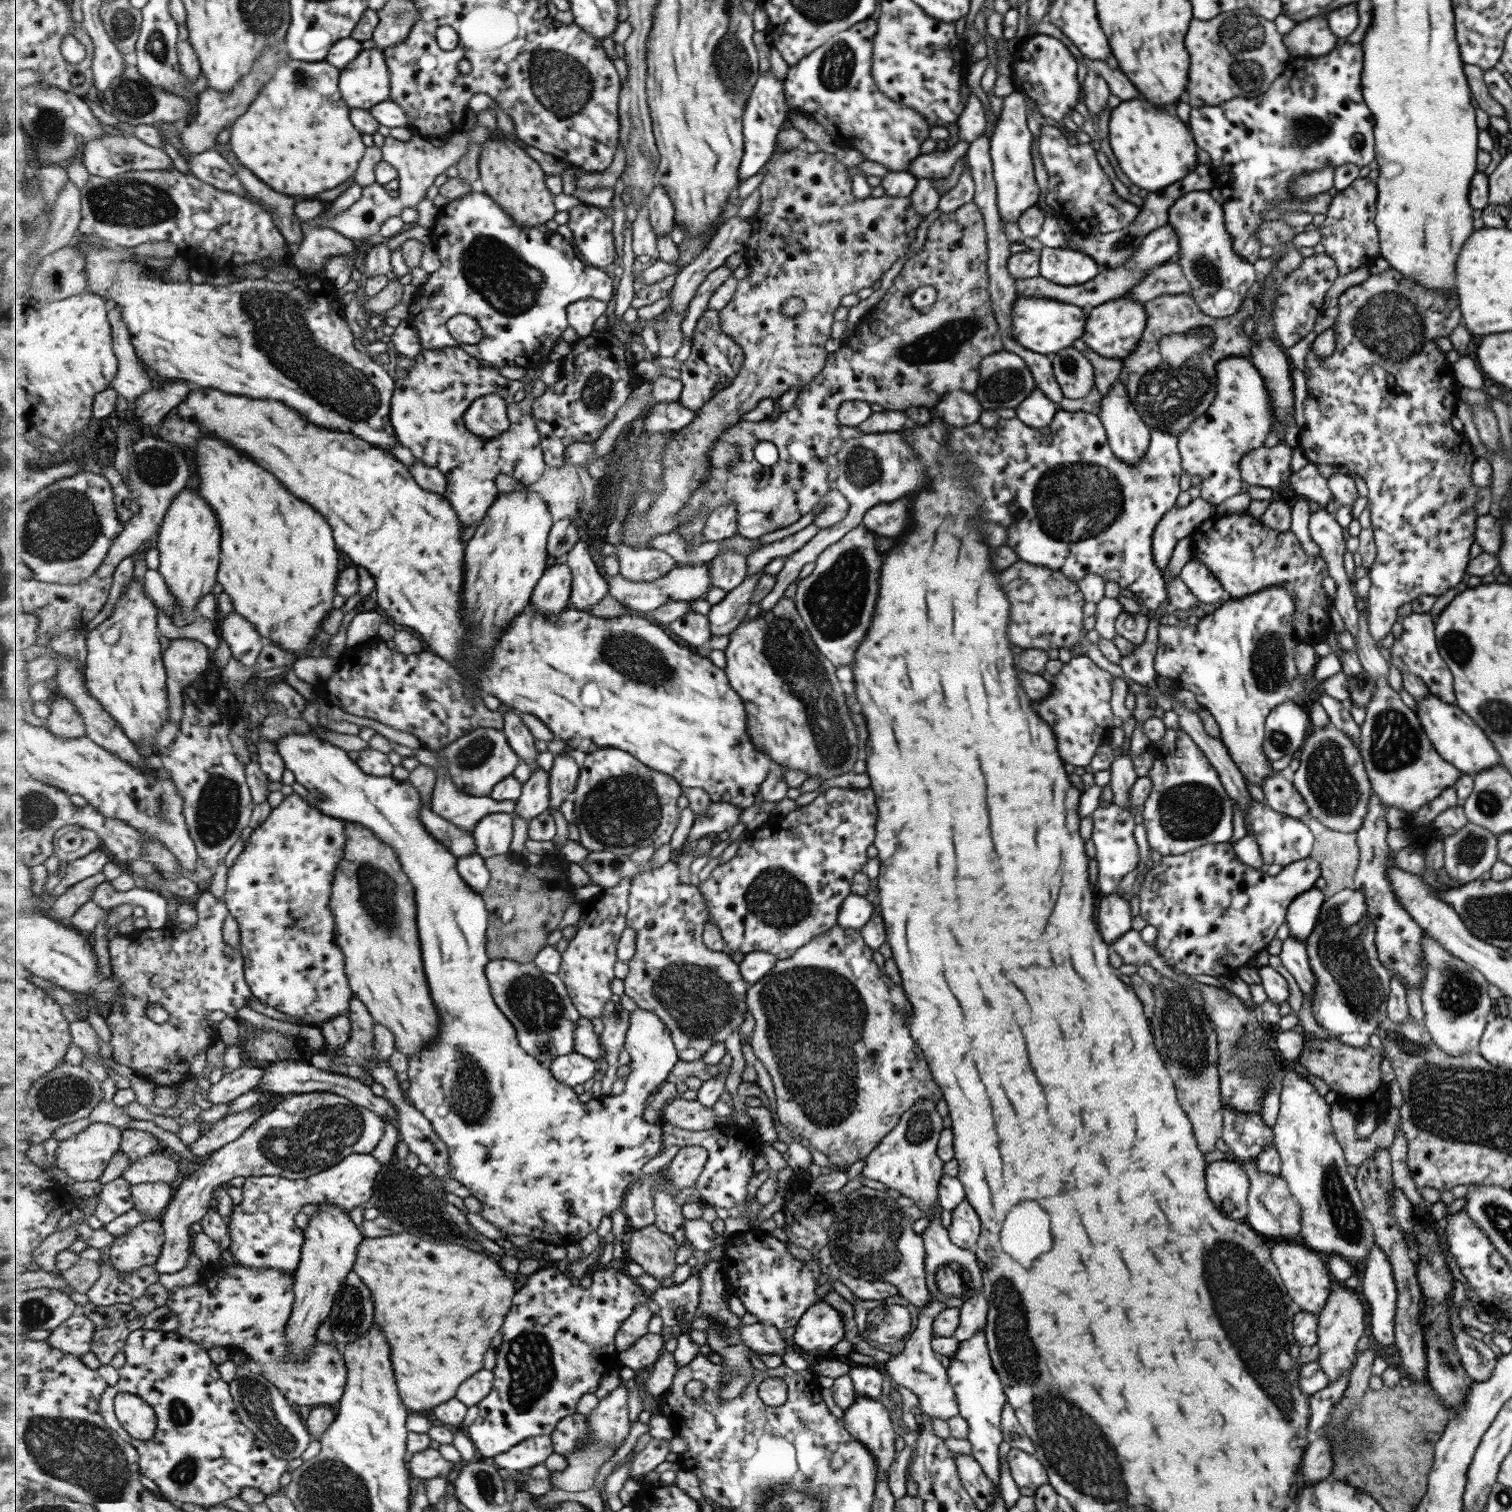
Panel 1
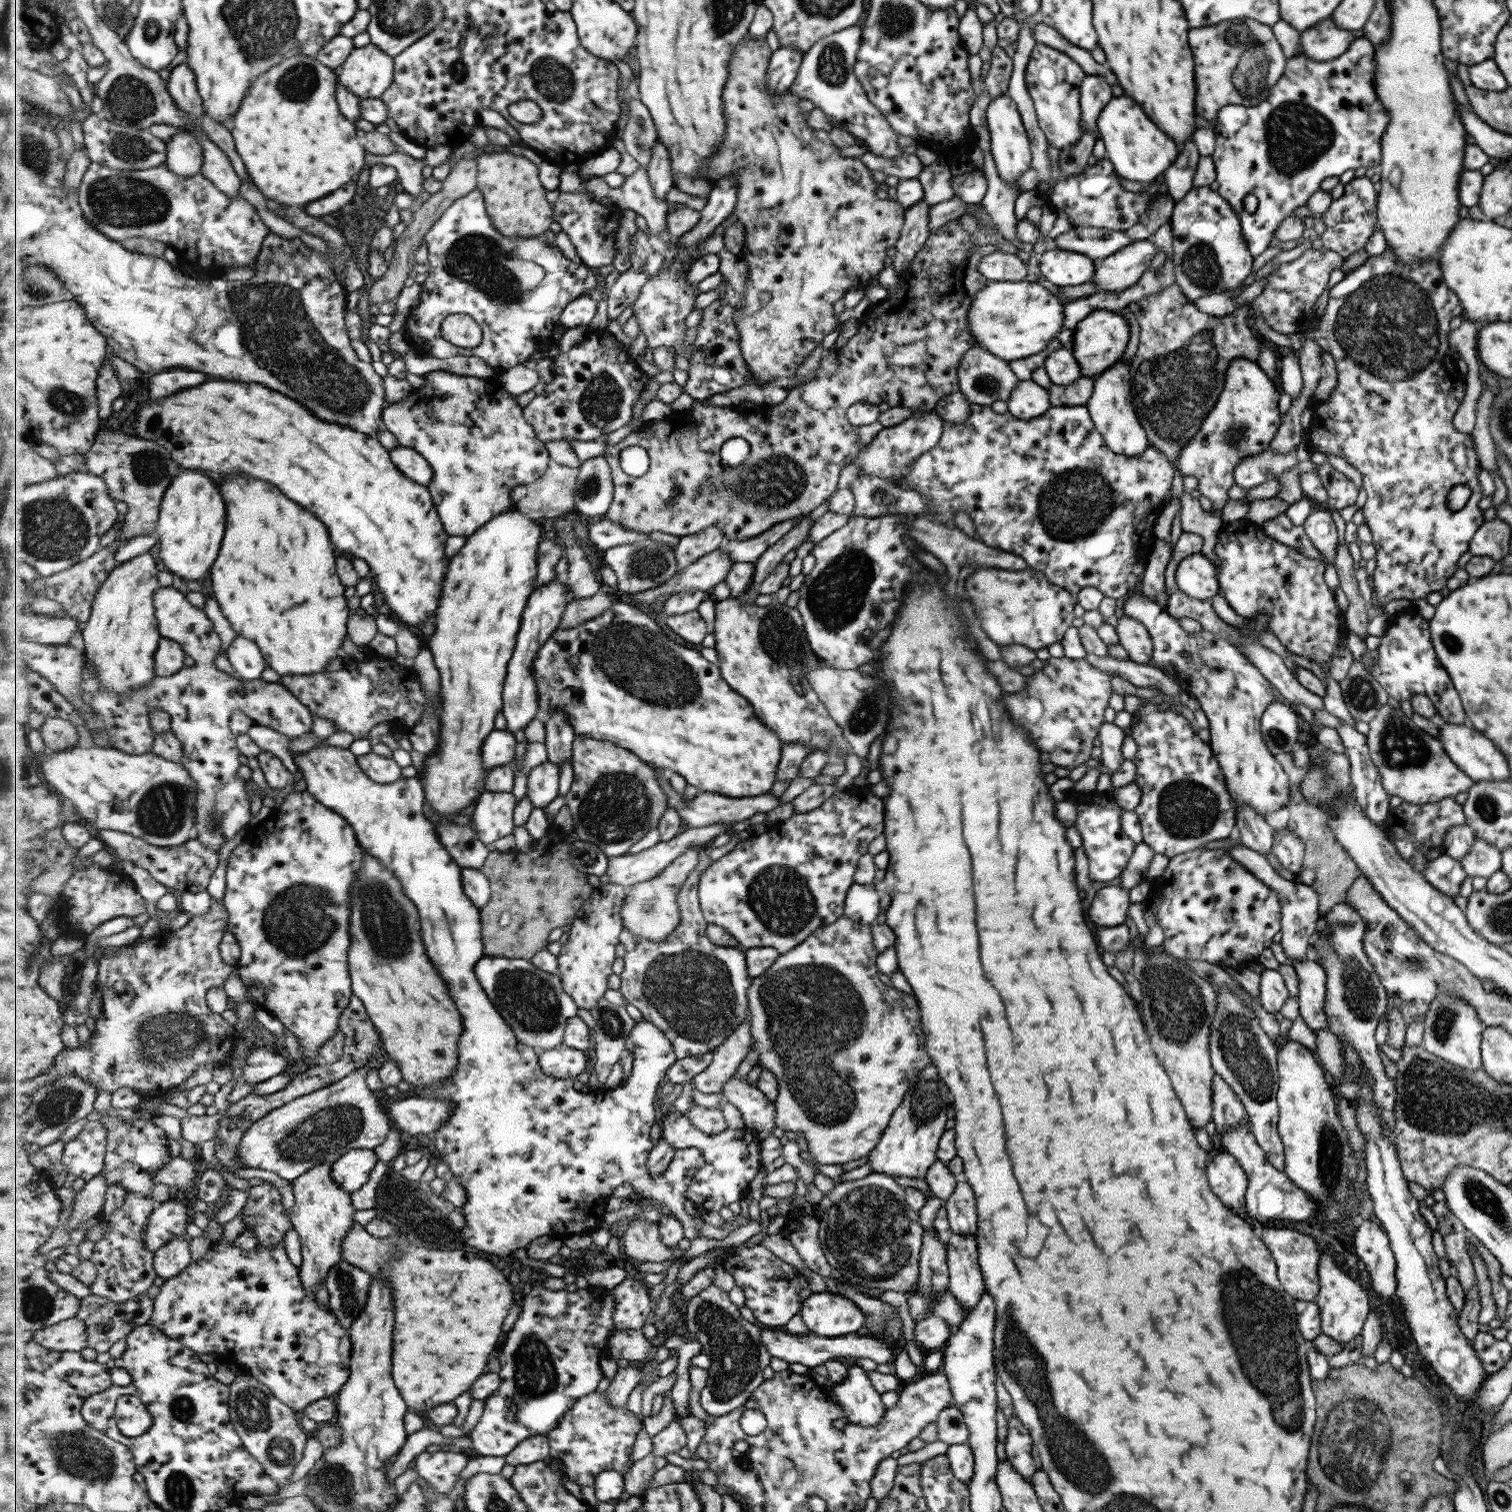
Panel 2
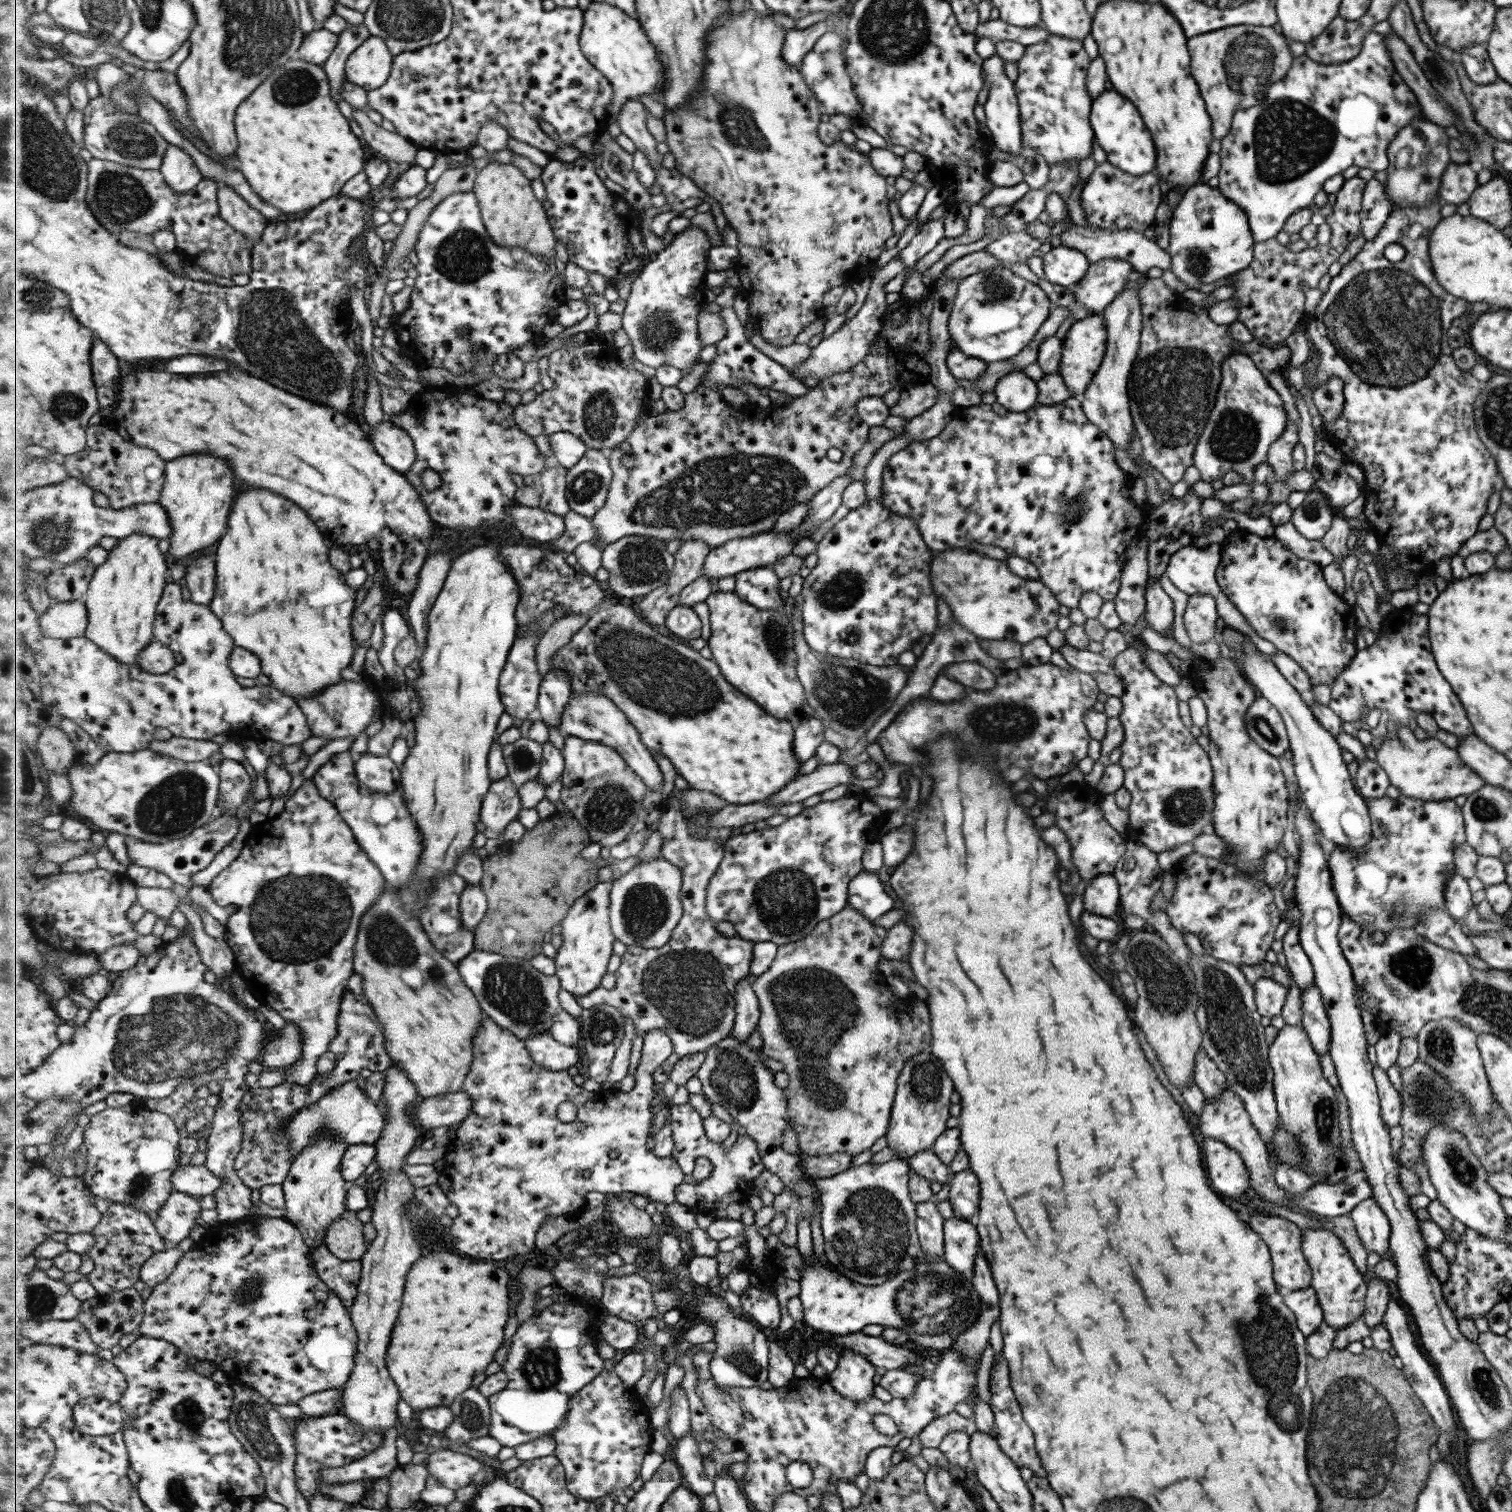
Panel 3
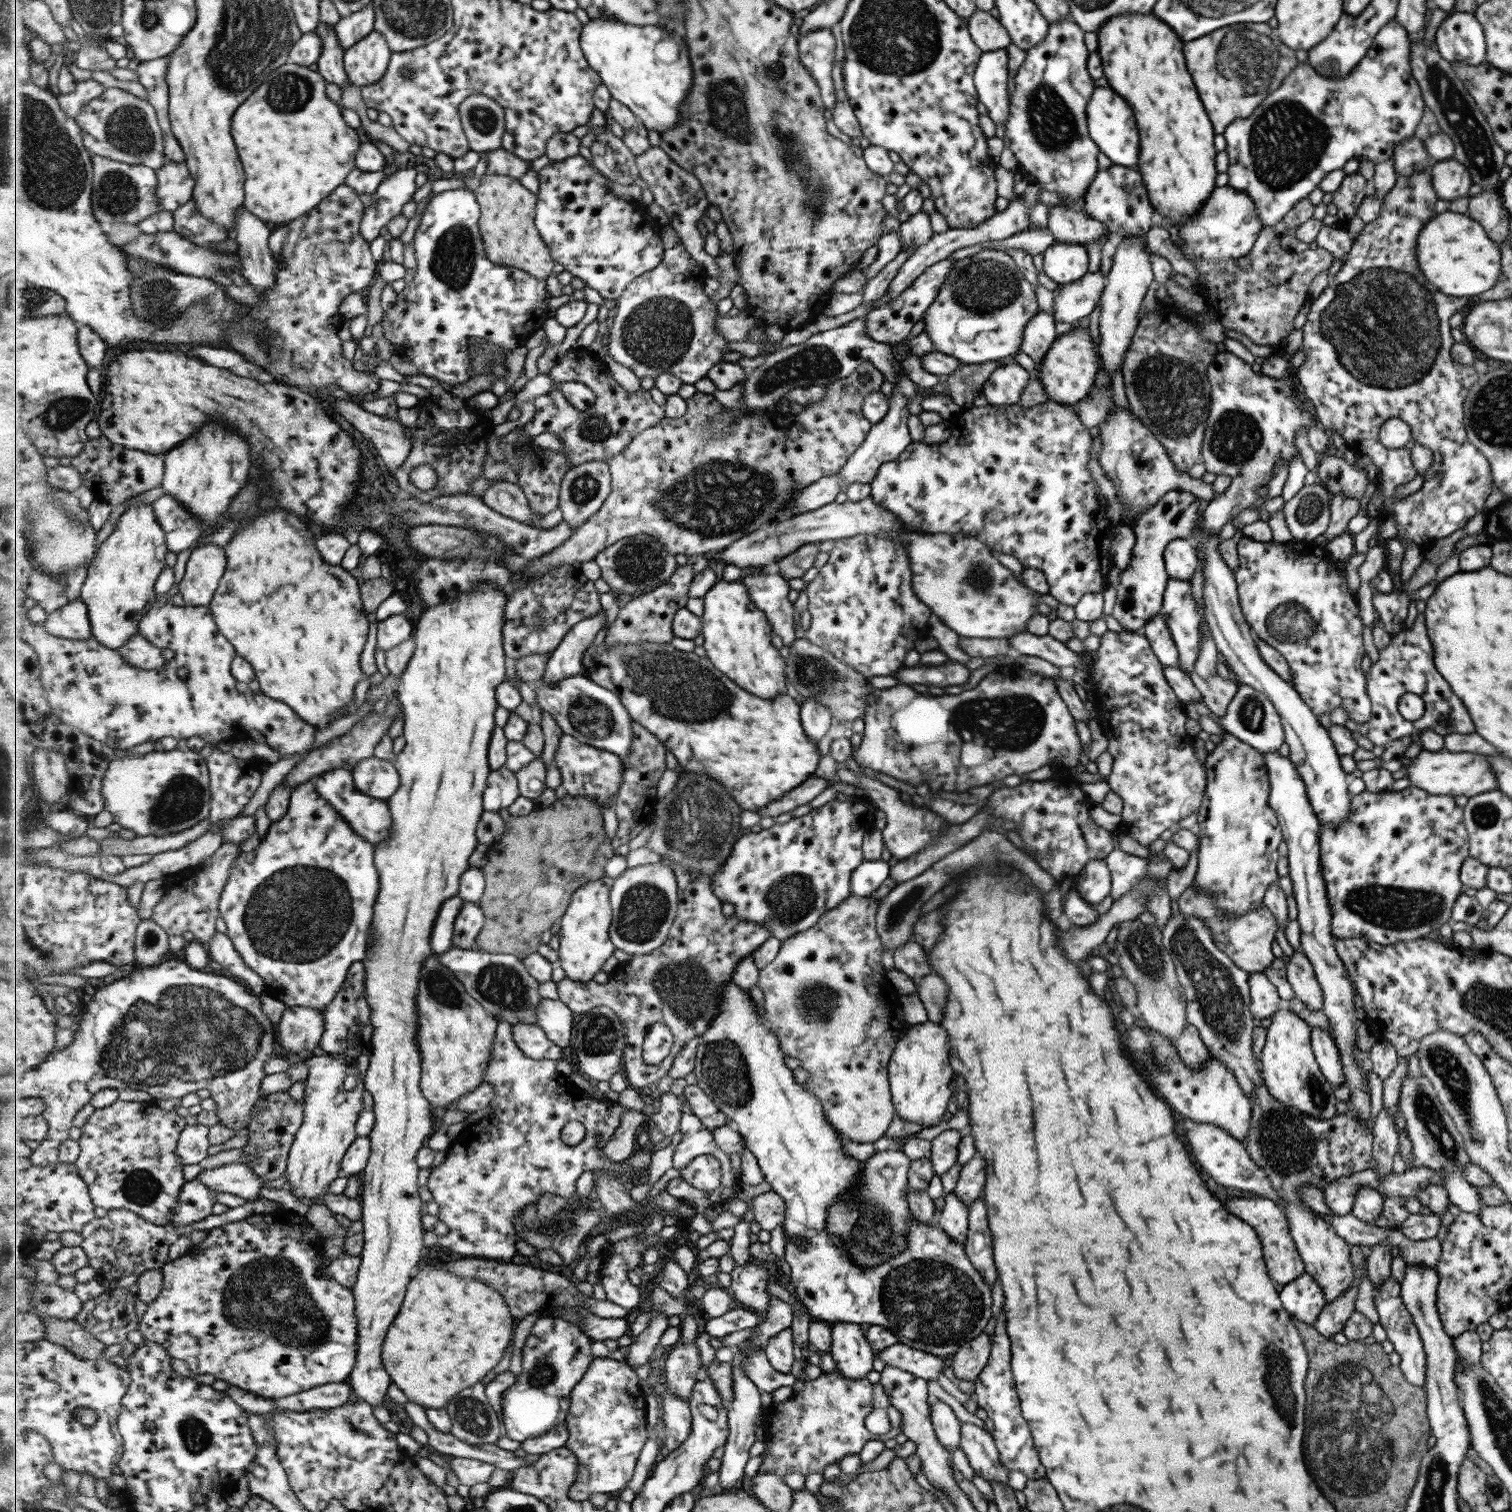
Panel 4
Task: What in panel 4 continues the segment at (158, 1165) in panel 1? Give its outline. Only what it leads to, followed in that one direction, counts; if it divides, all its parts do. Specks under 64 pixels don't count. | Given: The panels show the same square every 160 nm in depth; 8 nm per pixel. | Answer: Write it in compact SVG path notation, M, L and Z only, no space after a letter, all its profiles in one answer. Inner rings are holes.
M245 1163L202 1170L197 1177L217 1193L230 1193L251 1202L262 1198L261 1190L265 1186L265 1180L261 1180L261 1176Z

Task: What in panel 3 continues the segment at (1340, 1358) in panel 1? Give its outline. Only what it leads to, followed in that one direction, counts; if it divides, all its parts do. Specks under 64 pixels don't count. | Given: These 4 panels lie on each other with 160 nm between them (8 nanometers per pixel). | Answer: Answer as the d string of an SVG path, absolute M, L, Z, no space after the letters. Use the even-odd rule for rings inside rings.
M1311 1228L1300 1231L1301 1253L1311 1271L1310 1287L1315 1291L1317 1302L1321 1307L1323 1322L1333 1330L1341 1330L1362 1315L1366 1283L1354 1266L1353 1257L1347 1254L1341 1240L1335 1234Z

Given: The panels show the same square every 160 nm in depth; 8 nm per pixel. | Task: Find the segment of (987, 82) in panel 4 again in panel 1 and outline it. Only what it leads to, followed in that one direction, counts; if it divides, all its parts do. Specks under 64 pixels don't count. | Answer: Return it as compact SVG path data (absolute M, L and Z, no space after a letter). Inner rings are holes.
M1019 90L1002 98L1001 111L996 116L989 141L989 156L992 162L992 179L996 188L996 207L1001 222L1016 222L1027 208L1036 205L1039 189L1035 182L1030 146L1031 132L1025 123L1026 104Z

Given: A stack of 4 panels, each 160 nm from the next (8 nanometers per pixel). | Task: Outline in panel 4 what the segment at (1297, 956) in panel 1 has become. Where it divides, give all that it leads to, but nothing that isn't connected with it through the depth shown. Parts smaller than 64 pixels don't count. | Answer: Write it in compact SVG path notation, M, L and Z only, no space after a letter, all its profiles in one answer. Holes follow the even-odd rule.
M1321 1025L1310 1029L1310 1049L1324 1079L1334 1088L1345 1084L1340 1054L1334 1040Z

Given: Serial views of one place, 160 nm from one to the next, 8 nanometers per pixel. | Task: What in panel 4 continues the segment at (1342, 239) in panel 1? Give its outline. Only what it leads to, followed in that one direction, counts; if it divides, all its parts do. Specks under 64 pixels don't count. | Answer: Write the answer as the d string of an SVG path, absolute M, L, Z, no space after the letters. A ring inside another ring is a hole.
M1359 171L1344 175L1337 190L1332 192L1332 203L1337 207L1337 229L1345 230L1355 210L1368 193L1368 183Z

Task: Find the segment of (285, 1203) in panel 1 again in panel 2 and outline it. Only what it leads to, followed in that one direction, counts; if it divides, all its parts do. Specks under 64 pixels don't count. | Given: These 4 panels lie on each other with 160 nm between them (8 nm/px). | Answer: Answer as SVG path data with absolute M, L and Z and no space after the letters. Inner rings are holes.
M353 1149L344 1154L332 1165L333 1180L349 1194L359 1192L369 1182L372 1170L378 1165L379 1158L373 1149ZM261 1182L261 1185L252 1187L248 1191L249 1201L242 1212L245 1232L251 1231L257 1236L259 1248L277 1248L277 1246L284 1246L283 1238L285 1238L285 1234L290 1229L295 1230L295 1227L293 1227L290 1216L283 1209L281 1192L267 1182Z

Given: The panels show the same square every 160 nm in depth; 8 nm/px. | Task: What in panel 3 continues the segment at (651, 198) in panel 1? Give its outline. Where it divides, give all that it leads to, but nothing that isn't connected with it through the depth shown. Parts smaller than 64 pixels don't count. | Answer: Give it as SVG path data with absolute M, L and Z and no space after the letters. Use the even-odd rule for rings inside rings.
M629 101L618 115L618 122L622 133L625 134L635 145L652 160L656 166L663 160L662 155L657 152L657 140L651 136L647 128L647 114L645 106L640 101Z

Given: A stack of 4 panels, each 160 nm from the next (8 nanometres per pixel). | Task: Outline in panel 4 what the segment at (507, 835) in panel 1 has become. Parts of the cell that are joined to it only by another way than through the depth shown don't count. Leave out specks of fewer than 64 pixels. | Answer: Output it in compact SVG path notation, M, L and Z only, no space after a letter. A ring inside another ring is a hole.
M507 766L501 770L492 770L489 786L484 792L484 807L493 812L509 808L516 798L521 796L518 777Z

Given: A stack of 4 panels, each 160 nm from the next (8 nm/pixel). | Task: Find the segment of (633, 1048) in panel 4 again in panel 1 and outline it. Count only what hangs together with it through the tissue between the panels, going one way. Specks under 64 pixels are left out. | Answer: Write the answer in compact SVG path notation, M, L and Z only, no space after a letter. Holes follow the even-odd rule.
M672 857L656 870L651 869L632 879L629 895L627 924L636 933L636 950L630 958L630 971L626 985L626 995L634 1000L638 1008L657 1013L668 1024L680 1060L693 1062L698 1058L708 1058L718 1054L721 1045L745 1022L747 1014L749 984L741 974L740 963L729 953L715 952L704 943L704 930L709 922L710 912L703 903L704 896L697 886L681 878L681 865L677 857Z

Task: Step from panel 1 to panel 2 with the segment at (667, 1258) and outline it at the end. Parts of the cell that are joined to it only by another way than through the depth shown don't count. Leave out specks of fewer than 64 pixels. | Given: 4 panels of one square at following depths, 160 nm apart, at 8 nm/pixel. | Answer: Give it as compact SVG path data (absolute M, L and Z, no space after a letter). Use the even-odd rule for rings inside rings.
M635 1218L623 1231L624 1253L640 1262L660 1263L685 1257L685 1250L668 1248L662 1241L658 1223Z

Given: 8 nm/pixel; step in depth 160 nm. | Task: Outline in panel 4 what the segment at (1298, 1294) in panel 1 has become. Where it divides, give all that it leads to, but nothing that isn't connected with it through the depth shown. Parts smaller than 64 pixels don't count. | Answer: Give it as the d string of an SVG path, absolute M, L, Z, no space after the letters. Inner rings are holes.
M1260 1195L1247 1196L1247 1198L1245 1196L1243 1198L1228 1197L1225 1209L1255 1231L1261 1244L1264 1265L1271 1280L1284 1285L1297 1278L1304 1271L1304 1264L1292 1241L1285 1214L1271 1200Z

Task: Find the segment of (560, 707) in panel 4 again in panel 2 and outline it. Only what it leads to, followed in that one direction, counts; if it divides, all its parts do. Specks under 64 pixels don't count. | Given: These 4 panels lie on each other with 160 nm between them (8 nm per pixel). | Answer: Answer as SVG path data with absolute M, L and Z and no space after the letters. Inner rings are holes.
M649 764L649 767L657 773L659 777L659 783L661 783L661 790L668 796L668 803L671 808L674 808L679 814L680 818L686 821L689 828L701 828L711 825L733 825L735 822L743 822L743 820L749 820L751 816L759 814L759 812L769 812L773 810L775 806L779 806L779 797L773 794L762 794L761 796L745 797L745 798L733 798L719 794L716 792L699 792L692 801L685 800L683 794L678 793L673 786L671 786L669 780L669 771L663 770L663 768L657 768L655 764Z

